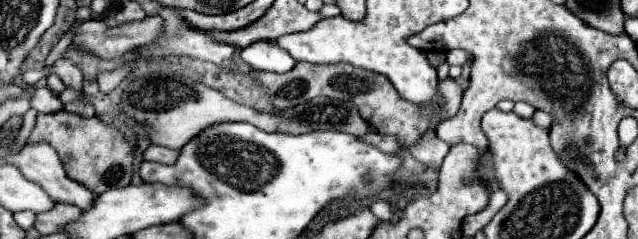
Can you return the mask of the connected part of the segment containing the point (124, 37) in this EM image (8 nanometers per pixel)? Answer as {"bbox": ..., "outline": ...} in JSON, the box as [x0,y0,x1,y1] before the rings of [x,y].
{"bbox":[63,17,161,61],"outline":[[[149,17],[145,21],[127,23],[123,27],[109,29],[103,21],[81,21],[79,25],[67,27],[63,33],[71,33],[73,47],[111,61],[127,55],[131,49],[147,45],[161,35],[161,17]]]}

